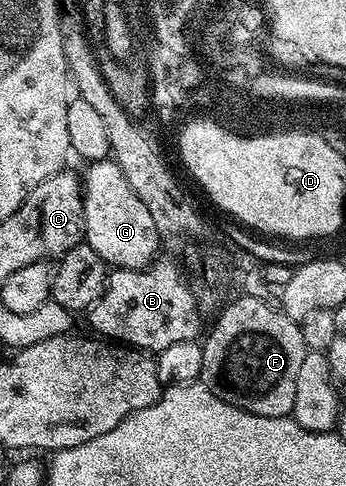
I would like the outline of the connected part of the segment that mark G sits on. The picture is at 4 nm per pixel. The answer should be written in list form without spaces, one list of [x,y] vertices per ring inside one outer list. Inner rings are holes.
[[[111,158],[92,161],[87,164],[88,172],[83,172],[82,186],[84,188],[84,239],[102,257],[109,268],[119,269],[126,267],[135,271],[151,268],[152,262],[161,254],[160,242],[162,236],[154,225],[154,217],[150,217],[150,209],[142,205],[138,193],[130,187],[130,181],[122,173],[122,169]]]

